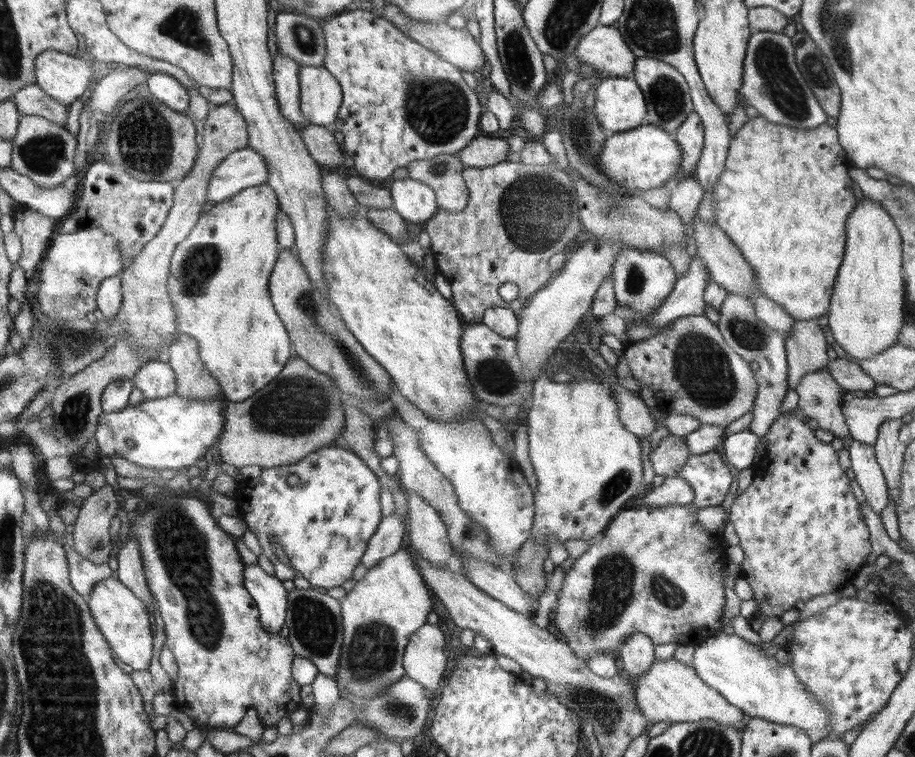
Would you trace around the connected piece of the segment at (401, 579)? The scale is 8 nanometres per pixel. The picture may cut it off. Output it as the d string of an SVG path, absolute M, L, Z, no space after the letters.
M403 547L369 568L339 605L343 643L335 682L339 692L348 690L366 700L405 676L405 646L412 634L427 623L432 599L411 551Z

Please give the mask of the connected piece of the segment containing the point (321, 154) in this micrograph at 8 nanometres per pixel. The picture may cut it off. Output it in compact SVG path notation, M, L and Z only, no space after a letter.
M309 123L300 128L300 134L310 156L321 168L330 169L337 168L338 165L343 166L345 154L340 151L332 128Z

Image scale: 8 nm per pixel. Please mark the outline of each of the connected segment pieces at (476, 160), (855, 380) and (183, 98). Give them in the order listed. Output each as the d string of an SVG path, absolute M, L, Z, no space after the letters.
M483 134L477 135L468 146L459 151L458 158L464 168L482 168L506 161L509 152L510 145L506 138Z
M848 357L829 359L826 370L845 390L869 391L877 385L877 382L868 376L858 363L854 363Z
M154 72L149 74L146 81L150 96L157 98L176 112L189 113L187 88L184 88L178 80L163 72Z

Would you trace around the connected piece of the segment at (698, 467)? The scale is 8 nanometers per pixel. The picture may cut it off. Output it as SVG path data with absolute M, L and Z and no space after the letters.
M721 449L704 454L691 454L685 466L678 472L676 475L686 479L694 489L692 504L698 509L720 506L733 481Z

